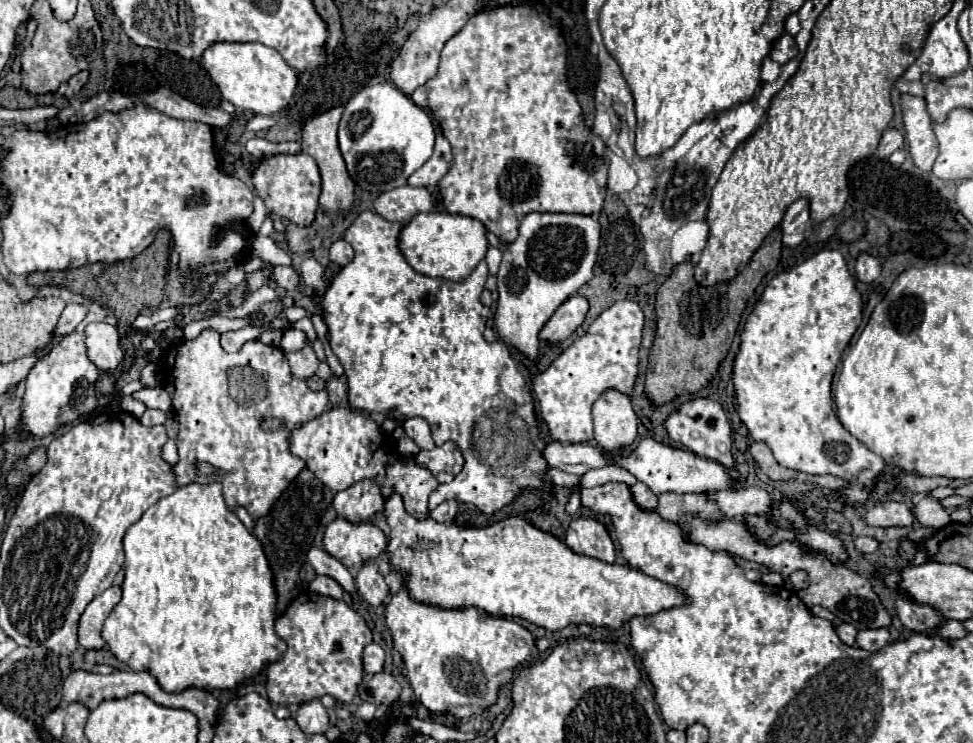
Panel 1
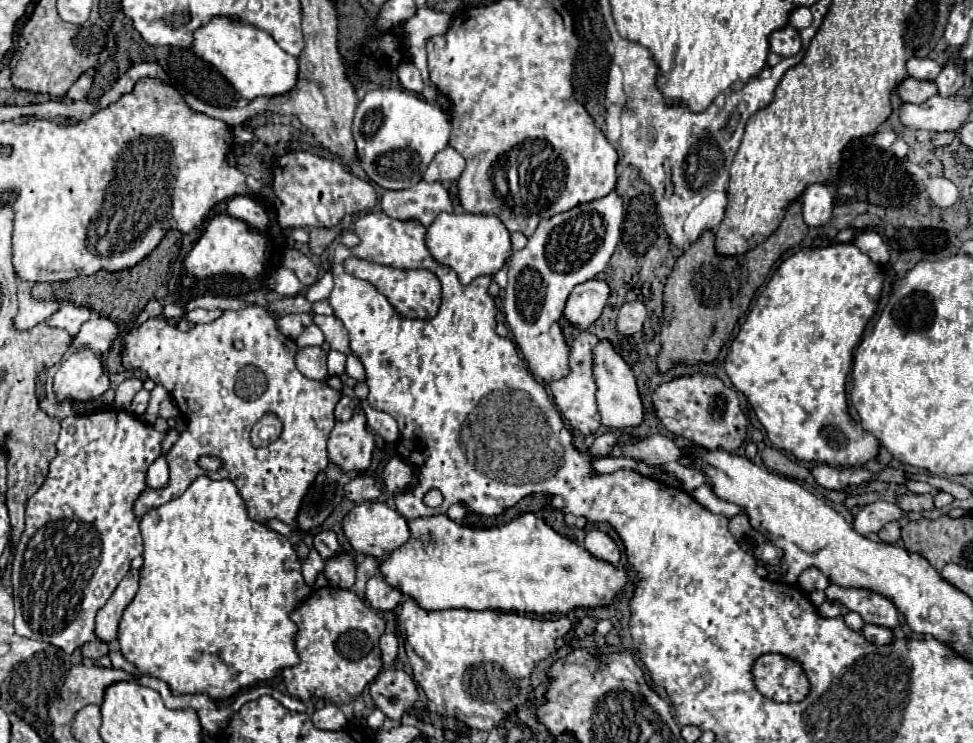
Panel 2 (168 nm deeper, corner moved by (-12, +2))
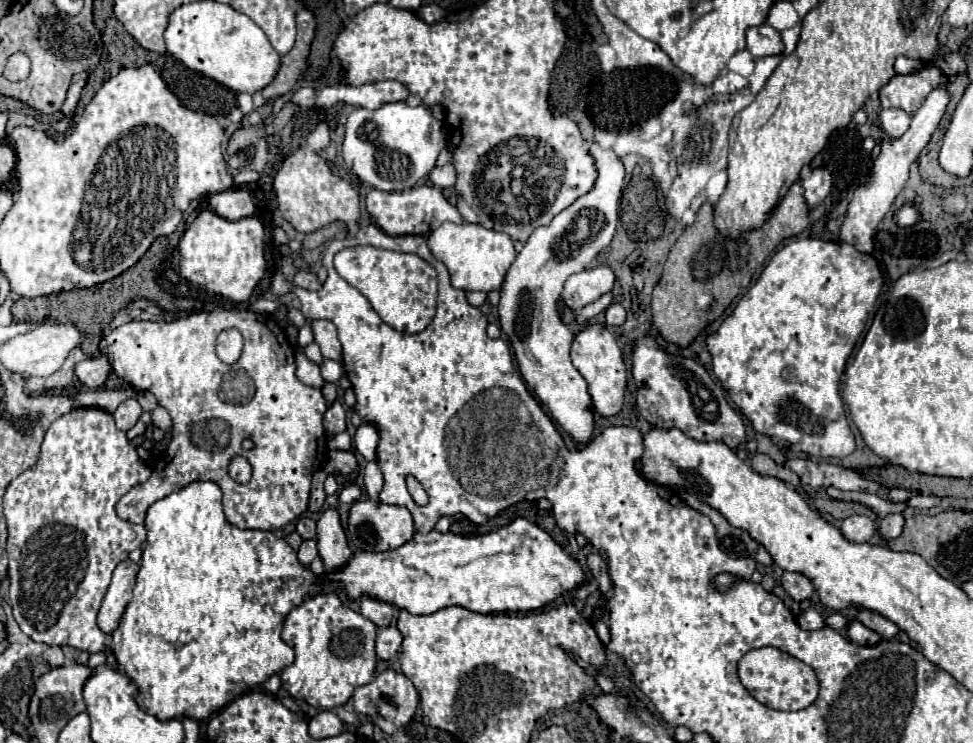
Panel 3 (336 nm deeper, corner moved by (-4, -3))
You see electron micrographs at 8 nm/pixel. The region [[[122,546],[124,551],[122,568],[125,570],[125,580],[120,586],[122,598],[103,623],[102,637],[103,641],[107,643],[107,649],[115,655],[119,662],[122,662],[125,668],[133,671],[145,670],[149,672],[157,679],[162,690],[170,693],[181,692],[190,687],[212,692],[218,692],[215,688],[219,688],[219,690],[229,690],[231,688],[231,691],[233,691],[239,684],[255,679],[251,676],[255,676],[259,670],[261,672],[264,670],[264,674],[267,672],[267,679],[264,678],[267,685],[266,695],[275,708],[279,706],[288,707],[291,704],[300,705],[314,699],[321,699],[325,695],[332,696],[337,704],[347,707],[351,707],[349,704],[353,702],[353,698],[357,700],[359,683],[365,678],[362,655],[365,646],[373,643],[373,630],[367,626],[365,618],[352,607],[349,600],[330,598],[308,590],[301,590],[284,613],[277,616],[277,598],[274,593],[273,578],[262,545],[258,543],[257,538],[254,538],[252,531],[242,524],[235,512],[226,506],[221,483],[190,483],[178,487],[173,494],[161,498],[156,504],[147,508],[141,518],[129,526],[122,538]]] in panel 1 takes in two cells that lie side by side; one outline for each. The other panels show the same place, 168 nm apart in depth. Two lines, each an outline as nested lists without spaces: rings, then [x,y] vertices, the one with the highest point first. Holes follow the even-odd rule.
[[[190,483],[178,487],[173,494],[161,498],[156,504],[147,508],[141,518],[129,526],[122,538],[122,546],[124,551],[122,568],[125,570],[125,580],[120,586],[122,598],[103,623],[102,637],[103,641],[107,643],[107,649],[115,655],[119,662],[122,662],[125,668],[149,672],[157,679],[159,686],[165,692],[177,693],[190,687],[212,692],[218,692],[215,688],[219,688],[219,690],[231,688],[233,691],[239,684],[255,679],[251,676],[255,676],[259,670],[263,672],[268,664],[285,655],[286,644],[281,638],[278,638],[274,630],[274,622],[276,622],[277,617],[277,598],[274,593],[273,578],[268,561],[266,561],[262,545],[258,543],[257,538],[254,538],[252,531],[248,530],[235,512],[226,506],[221,483]]]
[[[301,590],[274,622],[275,633],[286,644],[286,652],[281,659],[271,662],[264,670],[264,674],[267,672],[267,679],[264,678],[264,681],[270,703],[275,708],[288,707],[291,704],[300,705],[329,695],[336,700],[337,704],[351,707],[349,704],[353,702],[353,698],[357,700],[359,683],[365,678],[362,663],[363,651],[365,646],[373,643],[373,630],[367,625],[365,618],[352,607],[349,600],[330,598]]]

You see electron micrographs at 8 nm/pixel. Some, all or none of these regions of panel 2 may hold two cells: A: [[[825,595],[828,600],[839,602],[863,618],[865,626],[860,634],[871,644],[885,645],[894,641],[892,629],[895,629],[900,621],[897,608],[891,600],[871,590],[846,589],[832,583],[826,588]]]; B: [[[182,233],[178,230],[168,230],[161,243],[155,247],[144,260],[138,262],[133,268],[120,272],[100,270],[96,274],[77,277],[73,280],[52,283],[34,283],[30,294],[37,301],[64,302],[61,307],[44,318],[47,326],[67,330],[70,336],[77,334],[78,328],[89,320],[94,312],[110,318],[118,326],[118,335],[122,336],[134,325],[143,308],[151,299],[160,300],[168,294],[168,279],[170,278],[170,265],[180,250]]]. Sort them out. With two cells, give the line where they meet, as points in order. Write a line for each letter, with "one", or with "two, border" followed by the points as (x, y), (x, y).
A: two, border (865, 623), (883, 625), (891, 629)
B: two, border (64, 303), (70, 302), (76, 305), (83, 305), (92, 311)

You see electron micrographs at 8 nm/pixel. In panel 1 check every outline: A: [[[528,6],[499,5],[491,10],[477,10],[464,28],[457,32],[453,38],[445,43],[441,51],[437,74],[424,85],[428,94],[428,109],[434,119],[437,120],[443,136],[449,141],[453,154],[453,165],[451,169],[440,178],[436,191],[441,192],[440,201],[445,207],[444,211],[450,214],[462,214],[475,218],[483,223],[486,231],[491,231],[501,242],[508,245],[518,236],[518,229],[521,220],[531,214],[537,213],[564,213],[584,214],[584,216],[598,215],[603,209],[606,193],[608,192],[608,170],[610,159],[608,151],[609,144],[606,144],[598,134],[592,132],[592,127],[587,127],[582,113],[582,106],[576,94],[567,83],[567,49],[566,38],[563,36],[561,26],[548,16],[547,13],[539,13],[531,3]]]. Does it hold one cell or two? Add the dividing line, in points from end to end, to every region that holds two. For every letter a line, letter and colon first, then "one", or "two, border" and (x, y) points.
A: one

